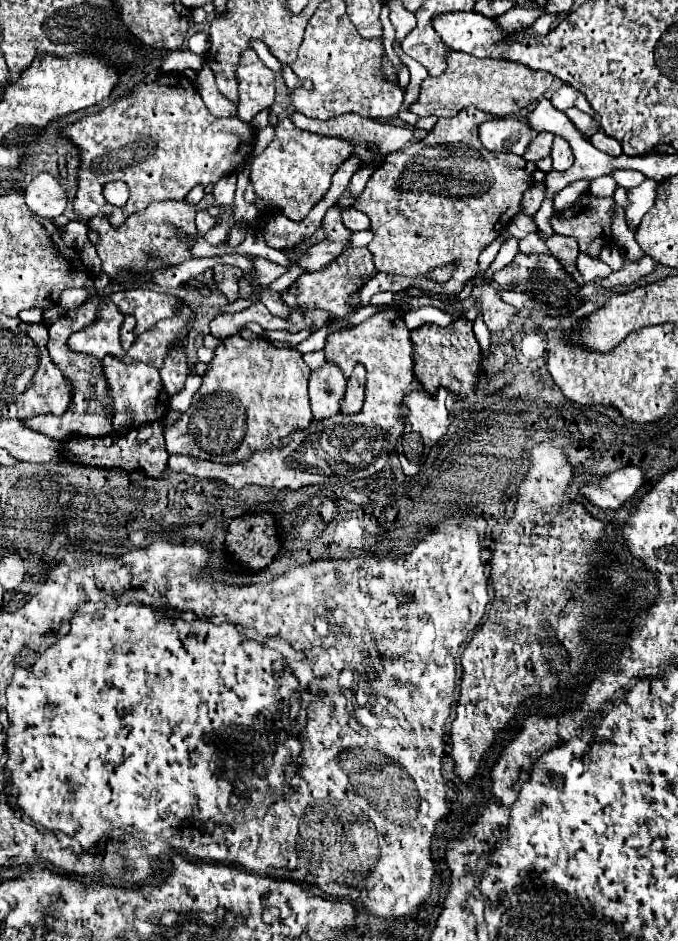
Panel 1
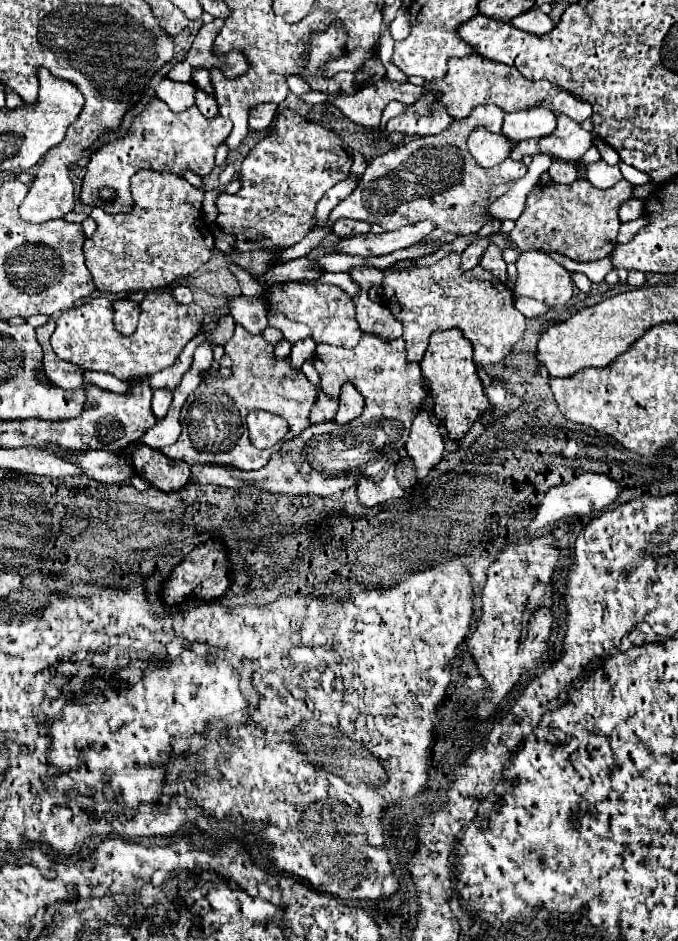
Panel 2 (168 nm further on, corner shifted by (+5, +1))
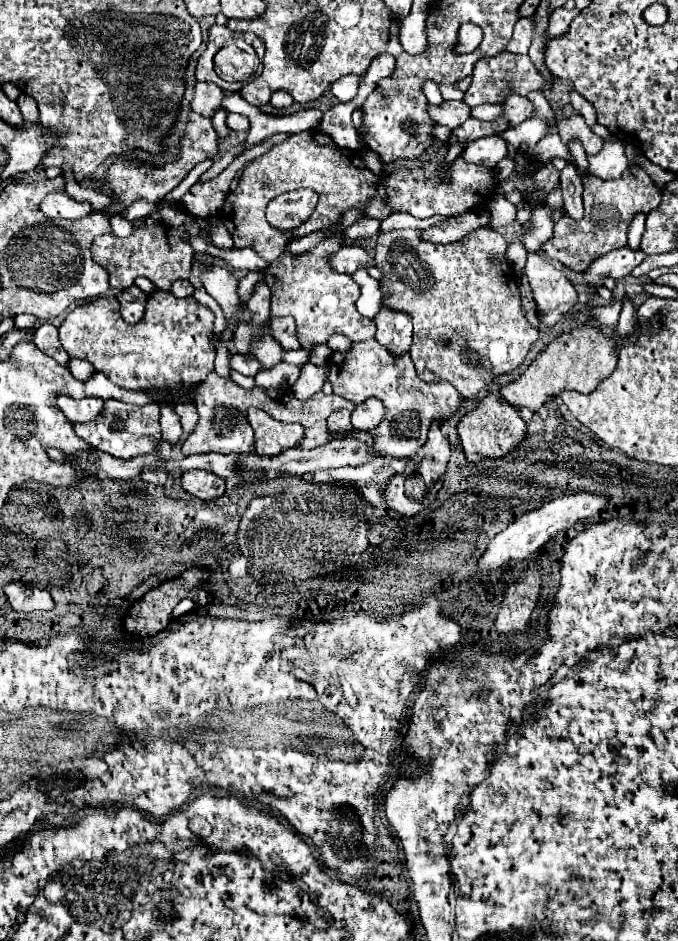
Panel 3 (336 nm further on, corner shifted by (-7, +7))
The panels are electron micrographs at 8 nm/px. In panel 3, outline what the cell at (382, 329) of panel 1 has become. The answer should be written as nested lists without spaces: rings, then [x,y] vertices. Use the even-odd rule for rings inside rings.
[[[374,338],[354,344],[350,354],[344,354],[330,362],[328,380],[334,386],[334,394],[344,400],[352,400],[356,404],[366,398],[378,398],[386,406],[386,418],[372,432],[352,432],[352,434],[336,434],[334,438],[358,438],[360,442],[368,442],[376,446],[384,456],[412,458],[420,446],[426,442],[426,432],[432,422],[446,422],[460,408],[464,398],[452,388],[448,382],[426,384],[418,378],[414,370],[414,362],[410,354],[392,356],[386,348],[382,348]]]

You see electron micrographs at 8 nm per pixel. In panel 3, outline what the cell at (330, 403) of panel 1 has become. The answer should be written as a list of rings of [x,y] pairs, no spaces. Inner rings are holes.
[[[340,410],[340,412],[332,414],[332,416],[328,418],[328,430],[330,430],[332,434],[338,434],[338,432],[342,432],[342,434],[354,432],[354,426],[352,426],[352,422],[350,422],[350,410]]]

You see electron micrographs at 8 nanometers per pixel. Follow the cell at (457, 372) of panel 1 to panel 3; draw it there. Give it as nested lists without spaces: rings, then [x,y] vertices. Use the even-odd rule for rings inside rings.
[[[488,394],[476,410],[462,416],[458,434],[468,462],[478,464],[482,458],[504,458],[514,452],[526,438],[526,422],[518,416],[518,410],[510,404],[504,404],[498,394]]]

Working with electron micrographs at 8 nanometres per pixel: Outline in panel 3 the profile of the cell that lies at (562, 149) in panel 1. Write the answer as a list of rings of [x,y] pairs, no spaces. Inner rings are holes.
[[[566,166],[560,172],[560,188],[562,188],[564,208],[566,208],[568,216],[572,216],[574,220],[580,220],[584,216],[584,208],[582,208],[582,176],[578,174],[578,170],[574,166]]]

